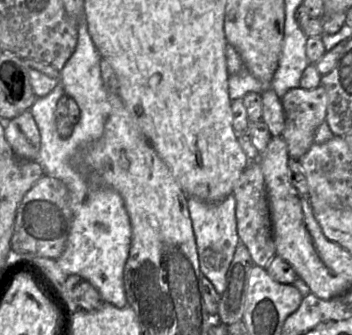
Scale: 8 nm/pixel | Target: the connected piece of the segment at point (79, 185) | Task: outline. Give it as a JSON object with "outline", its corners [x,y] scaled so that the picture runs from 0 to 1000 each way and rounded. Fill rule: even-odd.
{"outline":[[[241,51],[222,69],[222,122],[213,149],[173,206],[173,245],[131,287],[105,290],[82,331],[114,397],[114,445],[102,481],[125,519],[185,549],[202,591],[205,663],[185,743],[159,776],[190,821],[222,821],[281,872],[293,901],[332,919],[361,913],[349,815],[372,731],[372,669],[344,582],[318,561],[253,552],[233,504],[230,451],[287,412],[301,358],[315,331],[307,275],[295,260],[284,182],[290,170],[250,96]],[[190,284],[210,296],[227,349],[193,412],[173,409],[156,373],[156,328],[165,299]]]}

